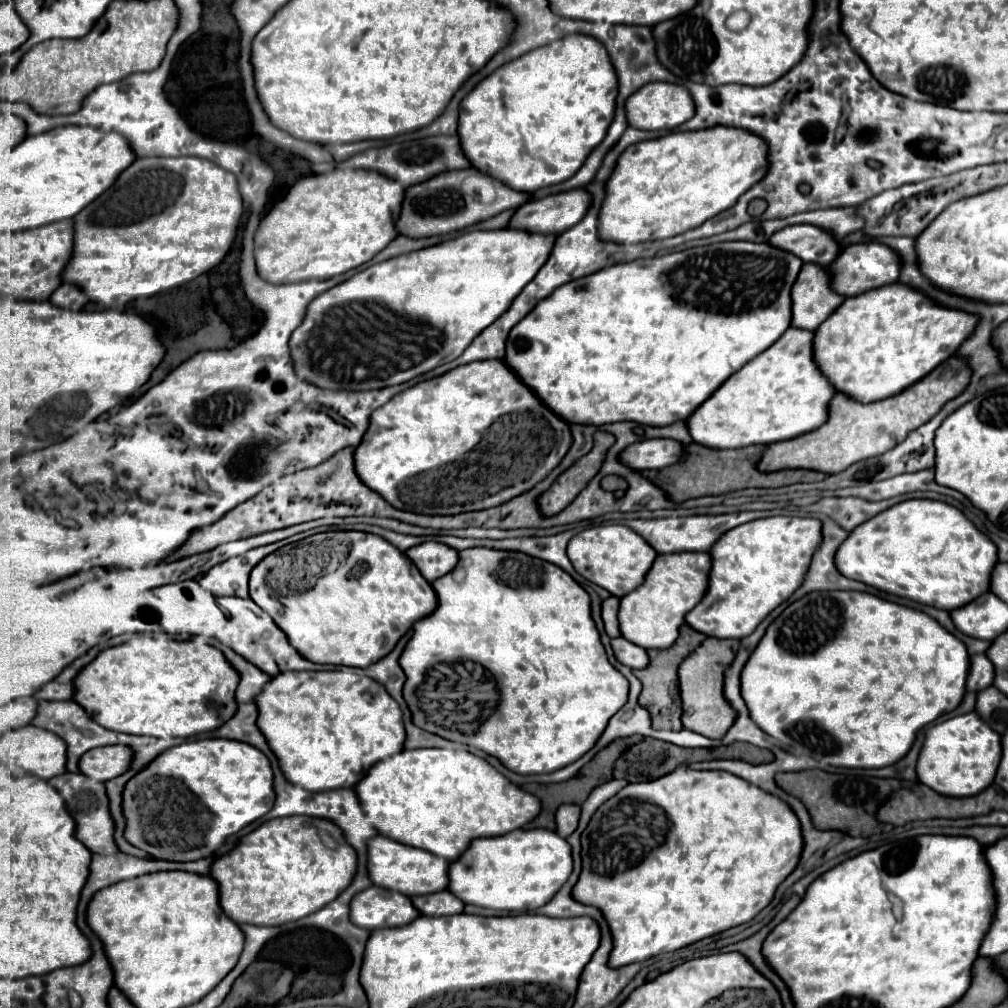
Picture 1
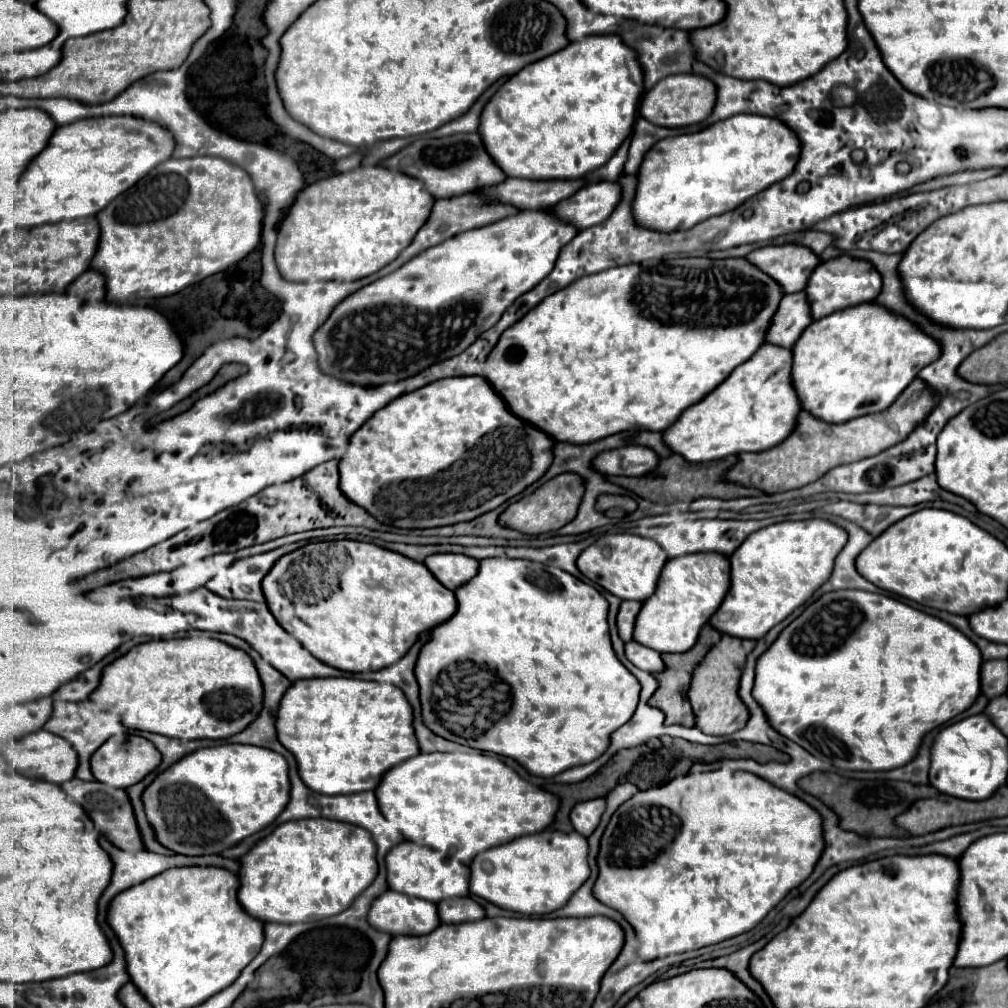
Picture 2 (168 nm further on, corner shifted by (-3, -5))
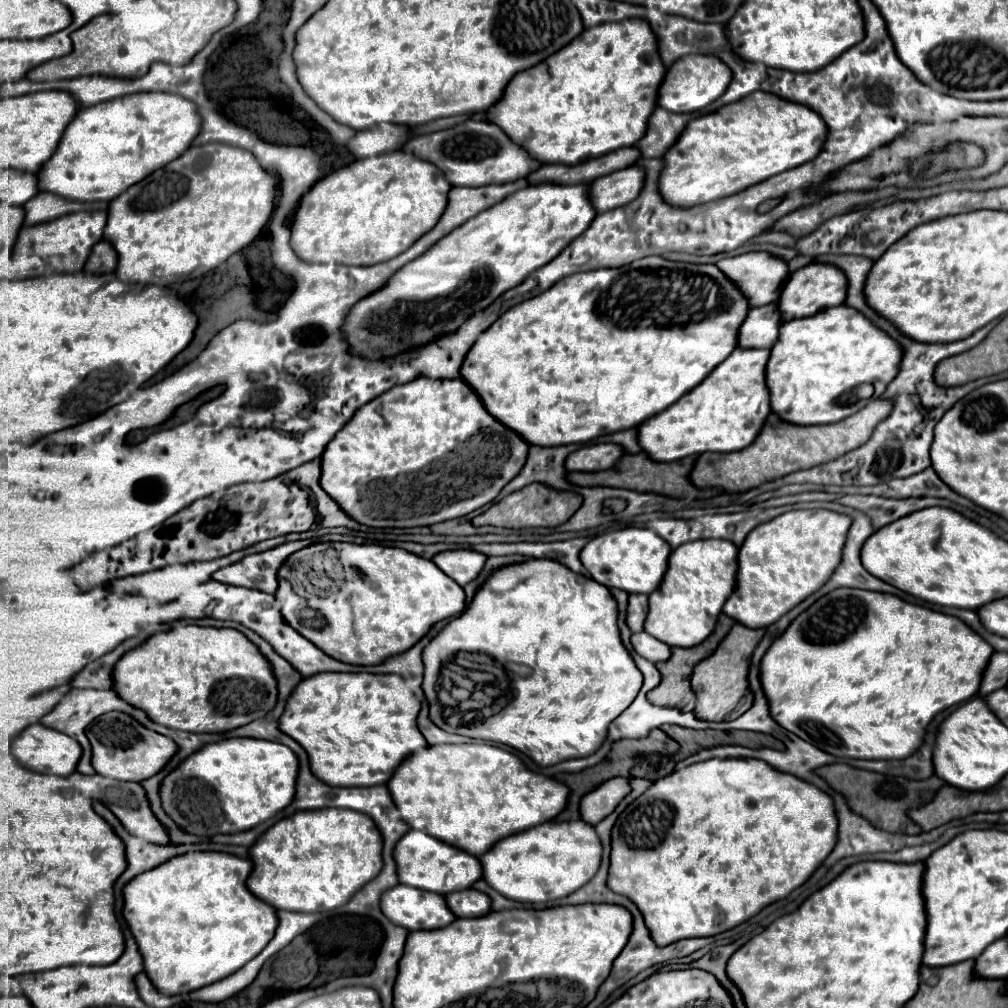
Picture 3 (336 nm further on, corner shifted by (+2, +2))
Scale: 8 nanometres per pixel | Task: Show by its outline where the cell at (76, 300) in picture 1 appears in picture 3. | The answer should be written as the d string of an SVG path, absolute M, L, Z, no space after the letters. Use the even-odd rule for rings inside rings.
M102 238L98 244L94 244L84 270L94 274L106 274L112 272L114 268L116 268L116 252L112 252L112 244L108 244L108 240Z

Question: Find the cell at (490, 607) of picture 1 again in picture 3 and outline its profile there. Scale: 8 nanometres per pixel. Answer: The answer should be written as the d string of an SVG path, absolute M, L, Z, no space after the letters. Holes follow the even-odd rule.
M526 560L520 564L510 564L498 568L484 586L476 592L470 608L460 616L454 618L426 648L422 654L424 660L424 694L430 704L430 720L452 734L464 734L468 738L480 738L488 742L498 742L512 746L514 750L530 756L540 766L554 766L562 760L570 758L584 758L596 752L608 734L608 724L620 716L638 696L642 686L642 672L636 668L630 652L622 644L620 630L618 630L618 604L616 598L604 588L600 582L586 578L582 574L572 572L560 562L554 560Z

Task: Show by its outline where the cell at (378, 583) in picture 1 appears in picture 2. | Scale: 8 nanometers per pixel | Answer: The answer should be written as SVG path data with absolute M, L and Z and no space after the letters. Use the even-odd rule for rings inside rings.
M345 539L325 545L331 545L331 551L335 547L335 553L345 547L351 561L337 575L339 581L333 591L315 593L315 603L297 601L291 597L291 589L285 591L285 569L273 567L261 583L267 607L277 623L325 665L349 673L389 667L411 649L419 633L447 621L457 609L455 593L433 579L423 563L373 543Z

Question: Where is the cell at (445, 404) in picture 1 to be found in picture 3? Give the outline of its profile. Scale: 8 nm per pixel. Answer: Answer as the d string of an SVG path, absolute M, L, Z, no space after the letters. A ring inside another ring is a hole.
M416 378L404 386L390 388L376 400L370 400L364 408L356 410L352 420L334 436L332 442L326 444L326 450L320 456L320 486L352 520L364 526L430 526L466 516L472 510L492 502L512 480L512 476L522 470L526 456L528 444L516 432L492 418L476 392L464 380Z

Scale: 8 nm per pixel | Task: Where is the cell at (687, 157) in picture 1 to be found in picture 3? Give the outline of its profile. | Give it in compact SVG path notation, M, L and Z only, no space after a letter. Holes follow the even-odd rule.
M752 92L746 98L726 104L712 114L690 120L680 140L664 156L666 168L660 176L660 192L670 204L684 208L738 194L752 184L812 160L816 154L820 154L826 136L828 126L812 108L784 100L780 96L772 96L770 92Z

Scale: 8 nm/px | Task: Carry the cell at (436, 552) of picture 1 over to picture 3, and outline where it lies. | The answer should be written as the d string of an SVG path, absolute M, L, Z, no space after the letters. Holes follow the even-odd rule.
M474 550L440 552L432 560L444 574L448 574L460 586L466 586L468 582L472 582L486 564L486 556L480 552L474 552Z

